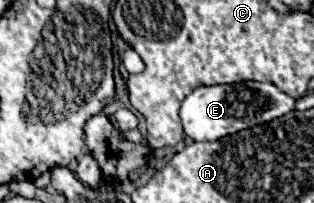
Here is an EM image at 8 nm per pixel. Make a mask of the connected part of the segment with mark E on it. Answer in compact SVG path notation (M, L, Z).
M240 82L240 84L224 84L224 86L202 86L196 88L180 108L180 118L184 132L192 140L218 140L222 136L240 132L244 128L252 128L256 124L272 122L288 112L292 112L296 100L276 88L272 82Z

